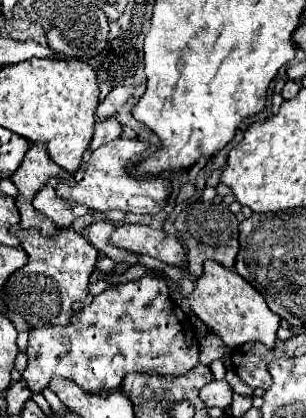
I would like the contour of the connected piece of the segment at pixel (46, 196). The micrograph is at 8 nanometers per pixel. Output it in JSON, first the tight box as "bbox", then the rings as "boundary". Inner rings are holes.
{"bbox":[33,185,87,229],"boundary":[[[45,185],[33,199],[33,207],[37,211],[41,211],[43,215],[47,215],[57,227],[65,229],[69,227],[77,217],[85,215],[87,211],[79,211],[79,209],[85,209],[85,207],[75,207],[75,205],[65,205],[65,201],[61,197],[57,197],[55,189]]]}

